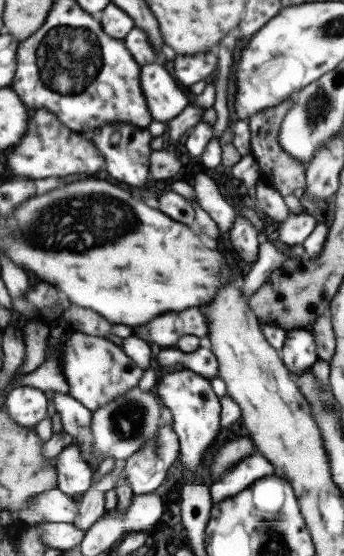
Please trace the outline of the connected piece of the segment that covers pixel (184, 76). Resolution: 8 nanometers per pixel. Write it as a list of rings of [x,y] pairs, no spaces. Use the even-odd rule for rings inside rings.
[[[209,50],[199,54],[176,54],[170,66],[177,82],[189,87],[194,82],[207,78],[215,70],[217,61],[216,54]]]

